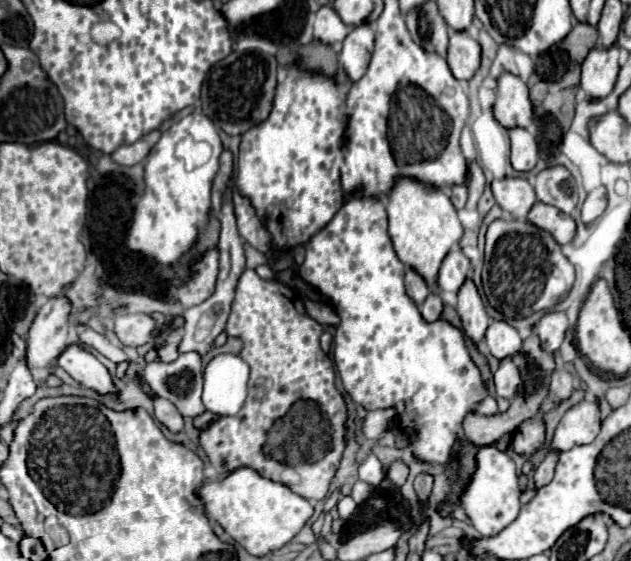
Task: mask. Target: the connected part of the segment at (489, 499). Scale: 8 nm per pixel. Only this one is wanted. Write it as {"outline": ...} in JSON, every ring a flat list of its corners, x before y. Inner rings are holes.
{"outline":[[482,446,482,448,480,448,480,450,478,450,478,456,476,456,476,460,478,460,478,468,476,468,476,472,486,472,486,476,478,476,478,478,476,478,476,472,474,472,474,476,472,476,472,480,470,480,470,484,468,484,468,488,466,488,466,492,464,492,464,494,462,494,462,504,464,504,464,508,466,508,466,514,468,514,468,518,470,518,470,522,472,522,472,526,474,526,474,528,476,528,476,530,478,530,478,532,480,532,480,534,482,534,482,536,484,536,484,538,490,538,490,536,496,536,496,534,498,534,498,532,502,532,502,528,506,528,506,526,508,526,508,524,510,524,510,522,512,522,512,520,514,520,514,518,516,518,516,516,518,516,518,512,520,512,520,506,522,506,522,504,520,504,520,488,518,488,518,476,516,476,516,468,514,468,514,470,512,470,512,460,510,460,510,458,508,458,508,462,506,462,506,460,504,460,504,458,506,458,506,454,504,454,504,452,502,452,502,454,500,454,500,450,496,450,496,452,494,452,494,446],[492,454,496,454,496,460,494,460,494,462,492,462,492,460,490,460,490,456,492,456],[486,462,492,462,492,468,486,468]]}

